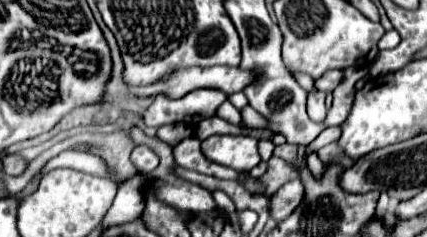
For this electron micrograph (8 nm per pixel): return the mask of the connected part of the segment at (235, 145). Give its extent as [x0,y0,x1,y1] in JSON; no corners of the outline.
[202,135,260,171]

